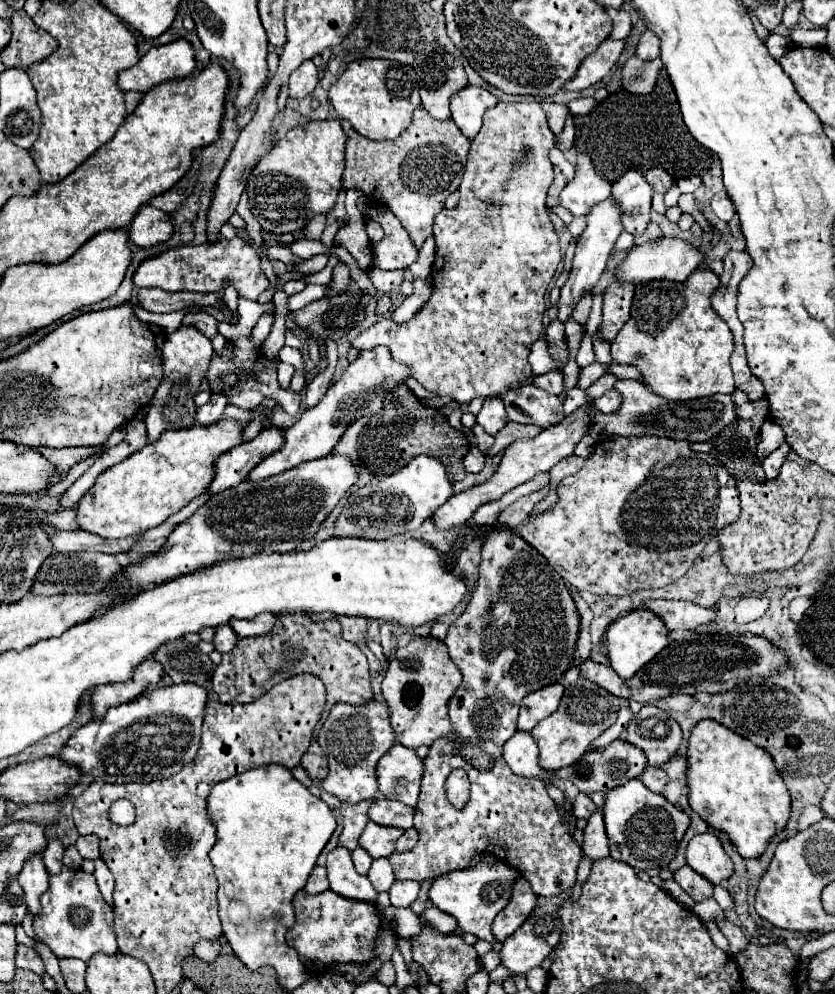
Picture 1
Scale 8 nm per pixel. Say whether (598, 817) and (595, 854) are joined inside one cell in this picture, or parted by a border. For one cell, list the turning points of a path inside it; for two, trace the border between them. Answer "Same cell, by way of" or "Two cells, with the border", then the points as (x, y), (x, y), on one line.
Same cell, by way of (599, 836)

